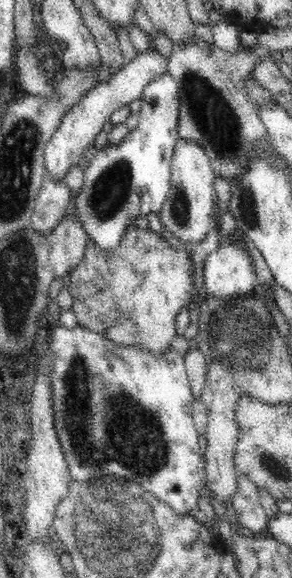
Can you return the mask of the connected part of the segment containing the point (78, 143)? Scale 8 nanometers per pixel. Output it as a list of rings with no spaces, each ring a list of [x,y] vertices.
[[[156,47],[149,48],[147,51],[138,53],[128,64],[124,64],[121,70],[111,73],[107,82],[97,83],[93,90],[82,96],[79,102],[62,116],[61,124],[45,147],[44,167],[50,175],[62,180],[69,168],[77,166],[84,152],[93,145],[97,134],[111,123],[109,120],[111,114],[121,106],[127,107],[131,100],[140,99],[147,84],[167,71],[167,62],[167,58],[161,56]]]

